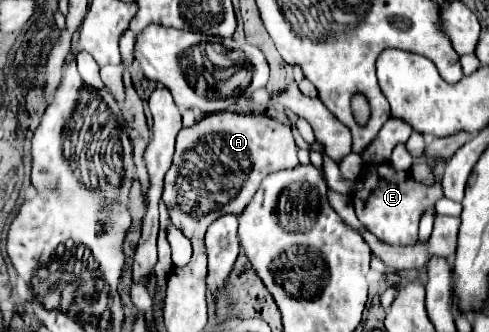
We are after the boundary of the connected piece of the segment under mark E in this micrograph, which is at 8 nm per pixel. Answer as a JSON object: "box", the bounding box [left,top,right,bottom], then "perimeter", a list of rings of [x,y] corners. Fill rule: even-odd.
{"box":[352,163,440,245],"perimeter":[[[382,163],[378,167],[366,167],[362,179],[358,179],[358,189],[352,197],[356,217],[388,245],[412,245],[418,239],[418,221],[426,207],[432,207],[436,199],[440,199],[440,165],[436,169],[436,185],[424,187],[416,183],[408,171],[394,171],[390,163]]]}

